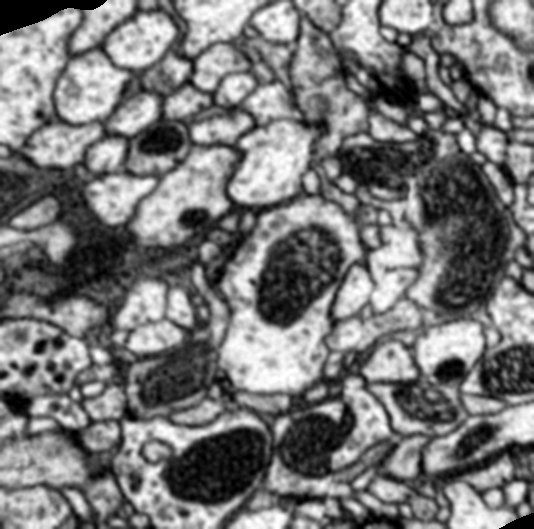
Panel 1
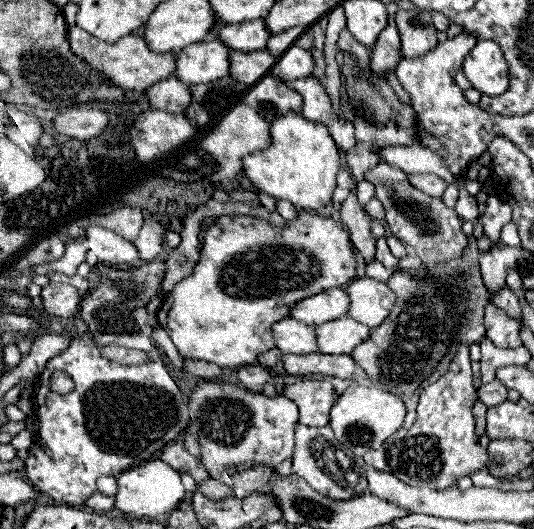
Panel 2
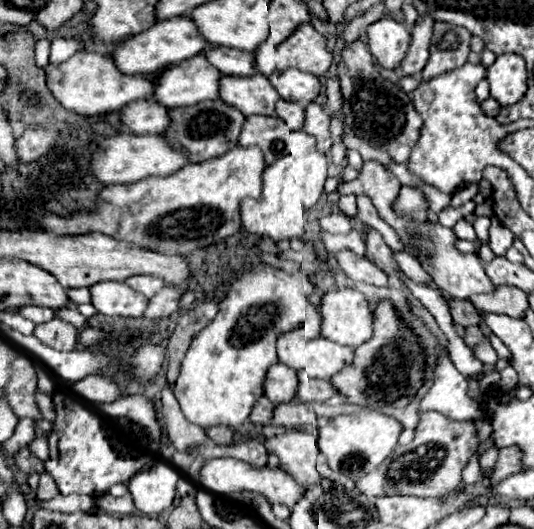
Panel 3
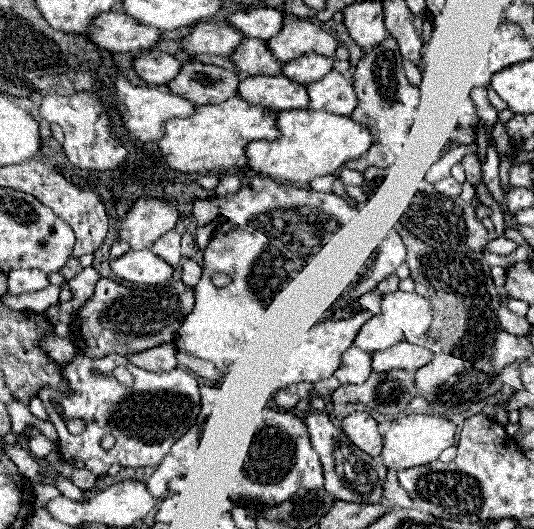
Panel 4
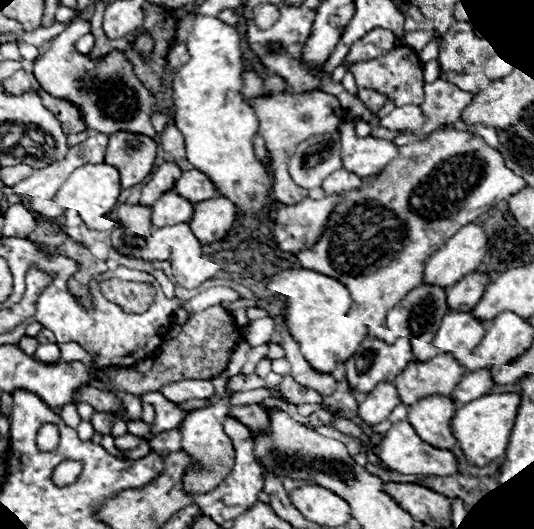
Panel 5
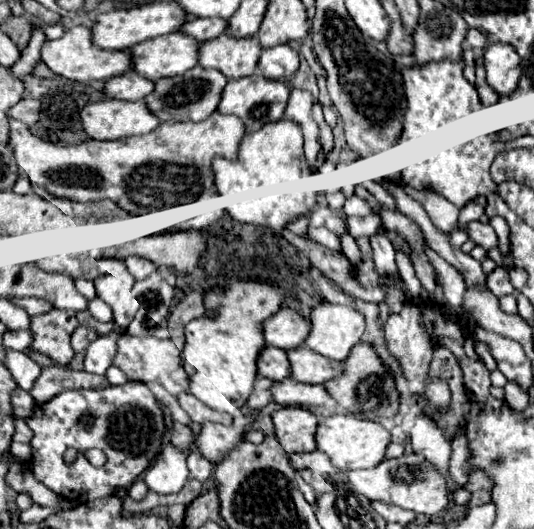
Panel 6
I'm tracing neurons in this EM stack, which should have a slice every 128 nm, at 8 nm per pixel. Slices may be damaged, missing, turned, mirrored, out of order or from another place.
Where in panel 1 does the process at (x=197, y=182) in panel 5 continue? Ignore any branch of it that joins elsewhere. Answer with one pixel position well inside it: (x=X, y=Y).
(x=350, y=332)

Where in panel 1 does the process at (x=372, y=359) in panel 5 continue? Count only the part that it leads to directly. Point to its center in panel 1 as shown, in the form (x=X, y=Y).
(x=226, y=128)

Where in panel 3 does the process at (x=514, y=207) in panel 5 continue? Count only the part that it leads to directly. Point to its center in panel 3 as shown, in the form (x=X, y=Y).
(x=32, y=146)

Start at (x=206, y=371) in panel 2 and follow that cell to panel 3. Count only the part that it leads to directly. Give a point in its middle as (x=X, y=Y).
(x=222, y=435)

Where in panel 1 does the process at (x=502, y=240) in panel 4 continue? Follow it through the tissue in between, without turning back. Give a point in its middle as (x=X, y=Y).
(x=492, y=141)

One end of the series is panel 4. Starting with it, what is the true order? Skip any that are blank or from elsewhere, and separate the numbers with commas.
4, 1, 2, 3, 6, 5

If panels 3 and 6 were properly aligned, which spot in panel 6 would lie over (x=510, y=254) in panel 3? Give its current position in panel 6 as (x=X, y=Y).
(x=514, y=273)

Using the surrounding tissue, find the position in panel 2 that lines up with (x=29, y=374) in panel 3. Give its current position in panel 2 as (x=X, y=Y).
(x=2, y=365)

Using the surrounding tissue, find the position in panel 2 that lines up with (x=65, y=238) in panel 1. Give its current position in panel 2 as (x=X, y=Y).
(x=118, y=157)

